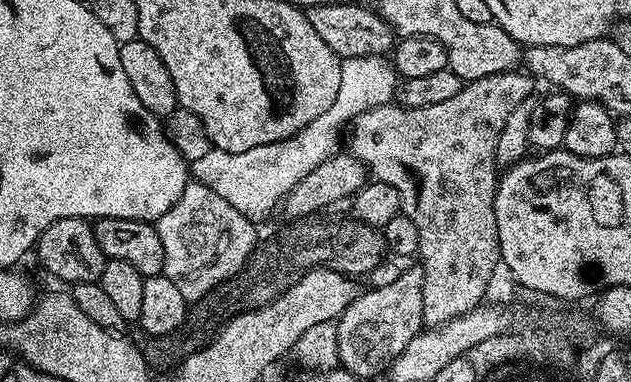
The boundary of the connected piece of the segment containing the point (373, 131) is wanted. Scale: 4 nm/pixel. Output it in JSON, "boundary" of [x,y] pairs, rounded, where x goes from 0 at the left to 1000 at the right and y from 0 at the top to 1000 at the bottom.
{"boundary":[[[829,181],[803,183],[789,188],[783,199],[764,199],[750,215],[739,215],[731,223],[726,251],[707,262],[700,272],[681,272],[675,283],[650,283],[632,272],[616,272],[612,277],[594,277],[580,293],[574,293],[555,325],[555,348],[548,361],[550,390],[564,411],[575,435],[583,437],[588,463],[599,476],[610,476],[631,503],[634,516],[634,545],[639,560],[650,576],[656,576],[656,597],[662,597],[662,657],[664,694],[672,699],[672,741],[669,743],[669,827],[672,853],[699,853],[704,843],[712,843],[716,832],[732,827],[745,817],[753,801],[762,798],[769,788],[770,749],[775,741],[777,717],[783,702],[794,694],[792,631],[789,628],[789,576],[780,542],[780,529],[786,518],[786,492],[789,484],[789,432],[786,424],[784,387],[789,380],[789,356],[796,348],[796,335],[802,327],[803,306],[829,267],[838,264],[845,254],[843,220],[846,204],[843,194]]]}

